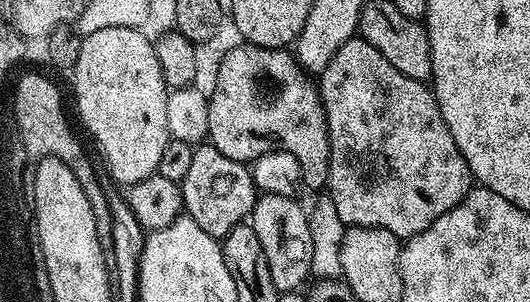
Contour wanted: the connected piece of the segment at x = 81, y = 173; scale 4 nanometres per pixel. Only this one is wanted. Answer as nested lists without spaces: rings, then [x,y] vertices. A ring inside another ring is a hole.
[[[35,75],[23,79],[19,85],[19,118],[17,122],[24,132],[24,138],[27,139],[28,153],[31,156],[57,157],[65,165],[69,165],[69,169],[73,169],[73,177],[77,177],[77,181],[81,181],[81,189],[85,189],[85,197],[89,197],[89,205],[93,209],[93,221],[97,225],[97,241],[104,253],[110,253],[113,249],[113,213],[110,211],[105,191],[101,187],[100,172],[95,172],[90,157],[83,152],[83,147],[79,144],[79,139],[75,136],[70,121],[67,120],[60,84],[56,83],[51,87],[52,84],[52,82],[44,82],[42,78],[36,78]]]

